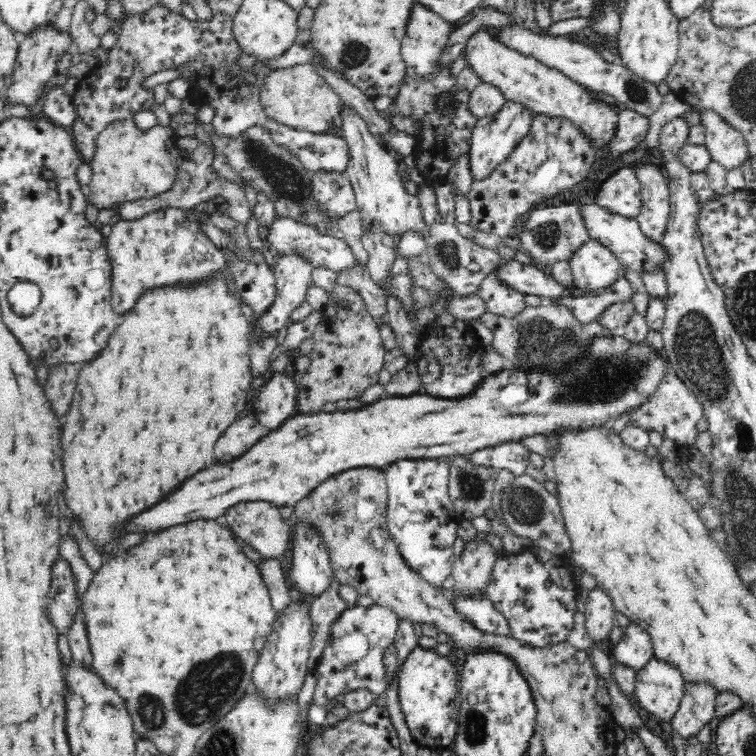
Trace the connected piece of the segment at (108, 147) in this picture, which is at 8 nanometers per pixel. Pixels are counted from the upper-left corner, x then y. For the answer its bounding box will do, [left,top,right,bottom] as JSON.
[85,117,187,212]

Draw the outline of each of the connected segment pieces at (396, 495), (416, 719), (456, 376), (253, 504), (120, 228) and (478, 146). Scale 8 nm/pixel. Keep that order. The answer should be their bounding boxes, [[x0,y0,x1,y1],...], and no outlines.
[[386,459,462,584],[397,647,460,750],[417,291,488,398],[223,500,293,560],[105,207,226,315],[468,100,537,179]]

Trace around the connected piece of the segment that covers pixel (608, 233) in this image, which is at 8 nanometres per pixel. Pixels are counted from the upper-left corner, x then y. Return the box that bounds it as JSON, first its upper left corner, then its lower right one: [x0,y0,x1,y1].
[584,202,669,276]

